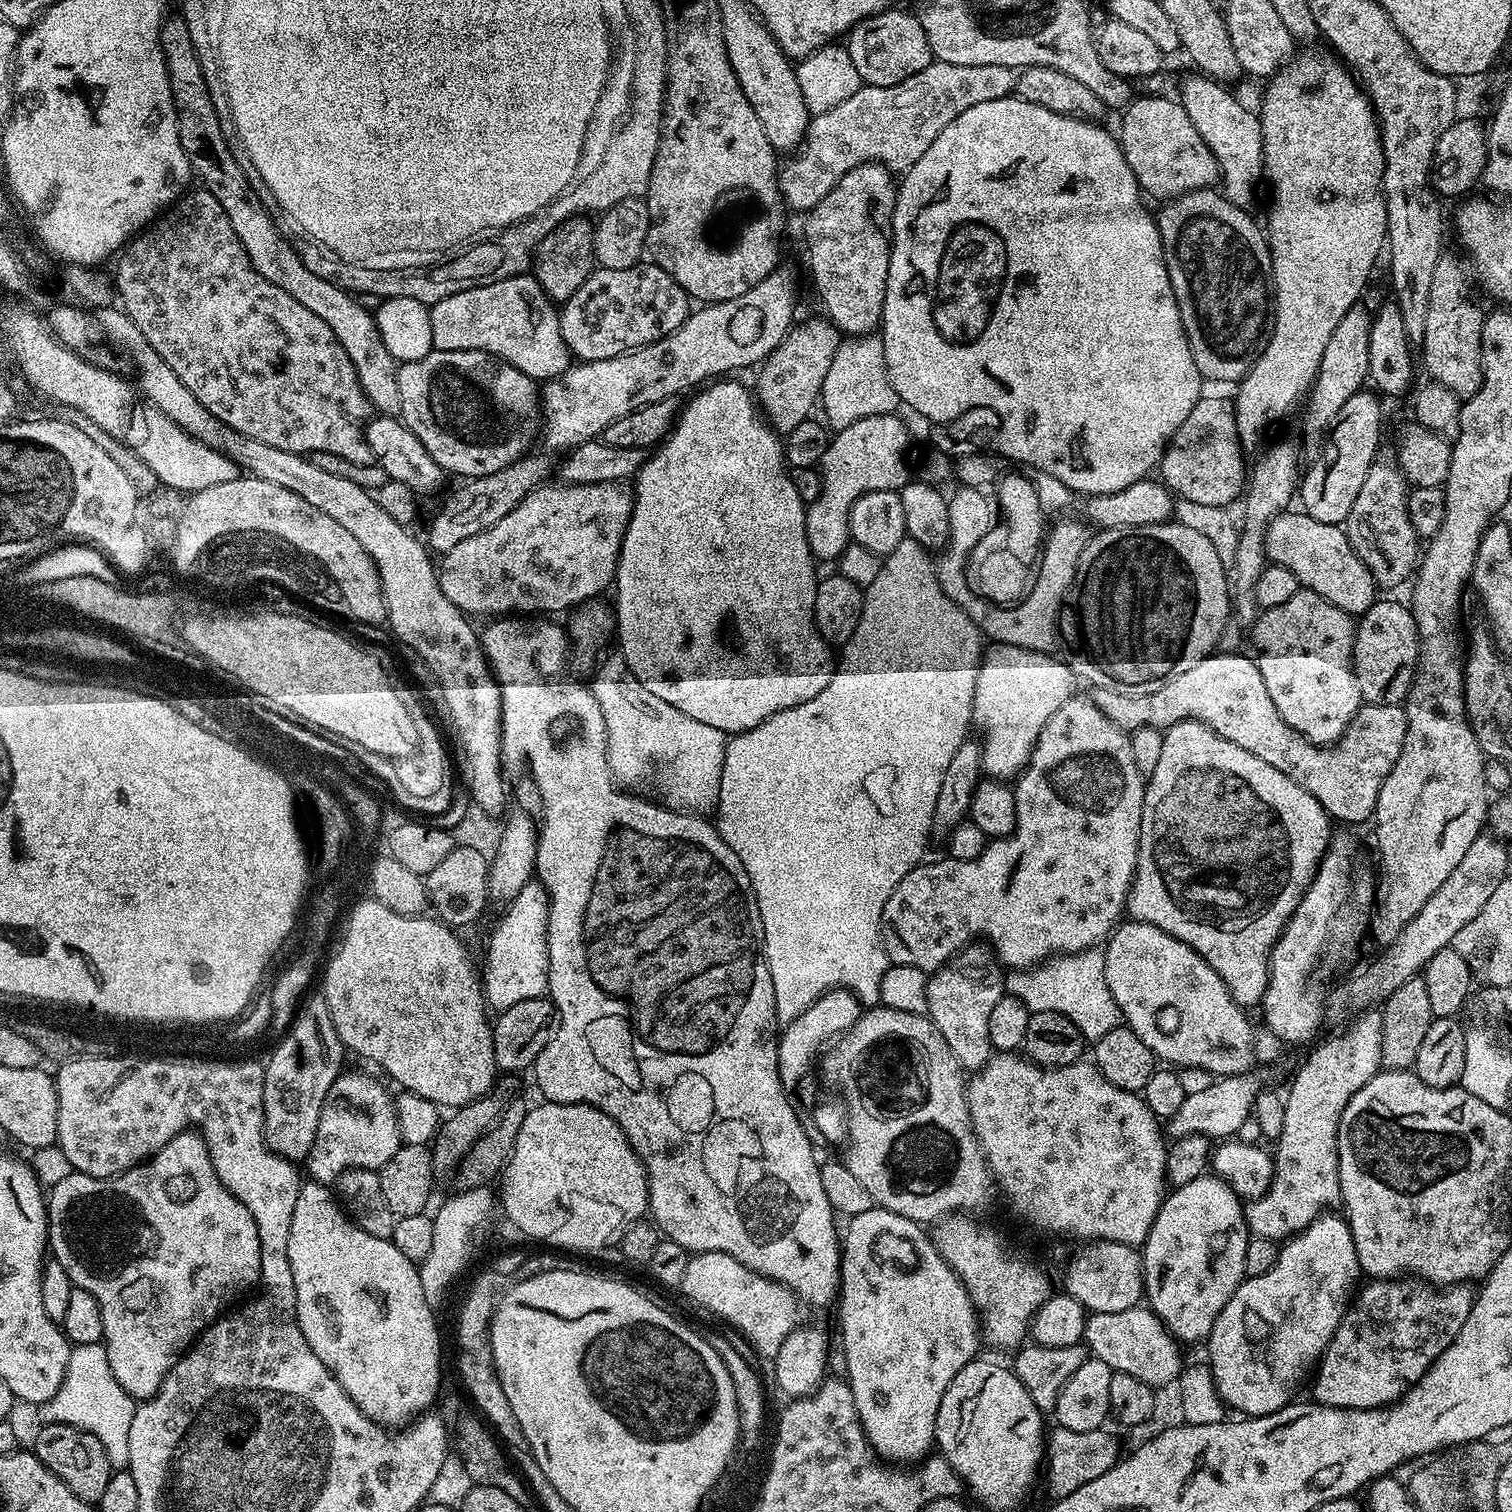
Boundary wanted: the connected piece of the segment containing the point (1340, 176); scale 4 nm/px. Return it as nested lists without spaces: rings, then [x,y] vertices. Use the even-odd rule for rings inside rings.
[[[1297,55],[1294,62],[1289,63],[1287,67],[1283,70],[1277,72],[1274,76],[1267,81],[1267,86],[1263,89],[1263,105],[1262,111],[1259,113],[1260,125],[1262,126],[1262,134],[1264,135],[1264,175],[1266,177],[1267,183],[1270,185],[1272,183],[1272,209],[1268,212],[1268,228],[1266,224],[1266,235],[1268,238],[1268,246],[1272,249],[1272,291],[1274,293],[1274,323],[1272,325],[1272,335],[1268,338],[1268,345],[1262,350],[1262,354],[1254,363],[1252,364],[1252,369],[1244,375],[1243,380],[1239,381],[1238,387],[1240,388],[1234,395],[1234,403],[1236,406],[1236,433],[1240,439],[1240,447],[1244,450],[1249,450],[1248,448],[1256,448],[1264,440],[1264,431],[1267,428],[1272,428],[1275,426],[1279,420],[1284,420],[1292,411],[1296,408],[1296,403],[1300,399],[1303,401],[1305,397],[1309,395],[1310,389],[1316,381],[1316,375],[1319,372],[1319,364],[1323,360],[1323,355],[1326,351],[1326,346],[1328,341],[1330,341],[1330,336],[1334,333],[1334,330],[1338,327],[1338,322],[1342,321],[1342,318],[1348,311],[1352,308],[1357,307],[1360,295],[1364,292],[1364,287],[1368,284],[1368,275],[1372,272],[1372,267],[1376,264],[1376,259],[1379,258],[1380,252],[1382,256],[1382,249],[1386,244],[1386,237],[1388,235],[1388,219],[1386,218],[1386,206],[1384,205],[1384,147],[1380,141],[1380,125],[1376,118],[1376,111],[1372,109],[1372,101],[1369,100],[1367,92],[1360,87],[1355,75],[1343,63],[1337,62],[1335,59],[1330,61],[1323,60],[1320,56],[1301,56]]]

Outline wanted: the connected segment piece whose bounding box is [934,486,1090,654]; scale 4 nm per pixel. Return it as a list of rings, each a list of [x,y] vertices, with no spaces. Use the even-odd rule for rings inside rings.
[[[963,486],[957,489],[956,493],[951,493],[948,502],[950,534],[942,552],[944,557],[941,560],[937,559],[934,564],[936,577],[942,590],[980,627],[981,633],[989,641],[1018,646],[1031,652],[1051,653],[1053,651],[1051,648],[1056,644],[1056,611],[1059,610],[1063,600],[1065,603],[1065,593],[1069,591],[1072,580],[1076,576],[1080,555],[1090,539],[1090,532],[1087,532],[1089,529],[1079,519],[1078,521],[1064,520],[1053,528],[1051,525],[1043,541],[1043,550],[1046,554],[1044,584],[1036,588],[1036,596],[1032,596],[1032,604],[1024,604],[1020,612],[1008,612],[1008,616],[1004,616],[1004,612],[996,612],[996,608],[984,608],[984,604],[976,604],[976,596],[964,596],[964,591],[968,588],[966,578],[968,555],[970,550],[974,550],[978,538],[988,532],[990,519],[988,520],[988,500],[983,496],[985,493],[981,489]],[[1060,592],[1064,592],[1064,596]]]

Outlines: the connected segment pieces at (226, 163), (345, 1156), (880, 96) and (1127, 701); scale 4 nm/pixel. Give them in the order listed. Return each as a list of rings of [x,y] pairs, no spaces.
[[[172,14],[167,17],[162,33],[164,42],[164,57],[168,66],[168,77],[172,87],[172,97],[176,103],[180,141],[186,150],[188,160],[192,163],[193,173],[198,177],[203,187],[218,202],[222,202],[222,210],[226,210],[226,218],[230,218],[230,226],[238,234],[238,240],[246,250],[252,265],[263,276],[270,278],[274,286],[282,286],[290,298],[302,302],[306,310],[318,314],[330,330],[342,342],[342,350],[354,362],[354,370],[358,380],[373,409],[377,413],[399,417],[400,395],[398,394],[398,362],[386,350],[386,342],[382,342],[382,334],[376,325],[376,317],[367,312],[361,301],[353,293],[326,282],[326,278],[318,278],[310,266],[302,262],[296,248],[285,233],[276,224],[276,216],[268,213],[266,205],[260,201],[258,193],[252,189],[249,173],[245,172],[243,163],[236,160],[236,152],[227,142],[222,130],[222,122],[216,104],[212,101],[210,86],[203,76],[202,63],[196,53],[196,48],[190,38],[190,30],[183,15]]]
[[[341,1071],[334,1086],[326,1094],[326,1102],[322,1106],[322,1114],[318,1118],[318,1134],[314,1134],[314,1146],[310,1146],[310,1154],[306,1167],[313,1181],[318,1184],[331,1185],[344,1171],[351,1168],[368,1168],[378,1170],[394,1157],[401,1148],[400,1121],[394,1103],[393,1093],[388,1093],[378,1081],[364,1072]]]
[[[936,60],[926,70],[918,70],[906,82],[894,86],[861,86],[857,92],[850,94],[846,102],[838,102],[834,110],[826,110],[809,119],[808,131],[803,140],[791,153],[788,161],[783,161],[778,172],[780,195],[784,197],[789,209],[797,208],[801,214],[807,213],[850,170],[863,164],[882,164],[893,174],[903,174],[914,166],[930,150],[934,138],[962,114],[962,110],[970,110],[970,106],[978,106],[978,102],[994,102],[1004,96],[1013,95],[1017,73],[1013,69],[1000,65],[986,66],[954,66],[950,62]]]
[[[1224,652],[1205,656],[1202,662],[1198,662],[1198,666],[1194,666],[1190,670],[1186,670],[1186,674],[1182,674],[1178,678],[1174,678],[1170,682],[1166,682],[1166,686],[1162,686],[1158,690],[1154,690],[1150,694],[1138,694],[1137,696],[1123,696],[1117,692],[1106,692],[1103,690],[1095,693],[1094,699],[1099,704],[1100,709],[1106,713],[1109,718],[1117,724],[1119,728],[1131,730],[1133,728],[1141,728],[1142,726],[1150,726],[1151,728],[1159,728],[1167,730],[1172,724],[1177,724],[1183,720],[1200,720],[1206,726],[1210,726],[1222,738],[1226,738],[1230,742],[1234,742],[1234,746],[1242,746],[1242,750],[1250,750],[1250,754],[1254,754],[1254,758],[1262,758],[1262,762],[1270,762],[1270,766],[1274,766],[1274,770],[1278,770],[1282,774],[1286,774],[1294,782],[1298,782],[1298,786],[1302,786],[1307,790],[1318,803],[1320,803],[1324,811],[1328,813],[1333,821],[1341,820],[1344,824],[1360,824],[1363,820],[1371,821],[1376,814],[1376,803],[1378,802],[1378,790],[1382,790],[1382,782],[1386,782],[1386,774],[1390,774],[1390,770],[1394,770],[1394,762],[1398,762],[1398,754],[1402,754],[1402,742],[1406,742],[1406,728],[1408,726],[1407,711],[1400,704],[1370,704],[1365,703],[1360,709],[1360,713],[1352,719],[1352,724],[1344,731],[1342,739],[1337,740],[1331,746],[1321,746],[1311,744],[1305,736],[1298,734],[1290,726],[1286,726],[1286,722],[1280,714],[1278,708],[1274,706],[1273,700],[1270,698],[1270,690],[1266,690],[1266,682],[1262,682],[1262,674],[1260,667],[1251,655],[1235,656],[1232,652]]]

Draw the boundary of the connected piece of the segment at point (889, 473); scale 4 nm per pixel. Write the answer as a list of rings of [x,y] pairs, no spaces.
[[[899,415],[871,416],[862,418],[850,426],[839,429],[829,439],[828,449],[818,465],[822,490],[813,504],[806,508],[806,538],[817,561],[839,561],[844,548],[849,544],[848,519],[856,499],[867,492],[894,492],[904,487],[910,479],[908,473],[908,428],[899,420]]]

